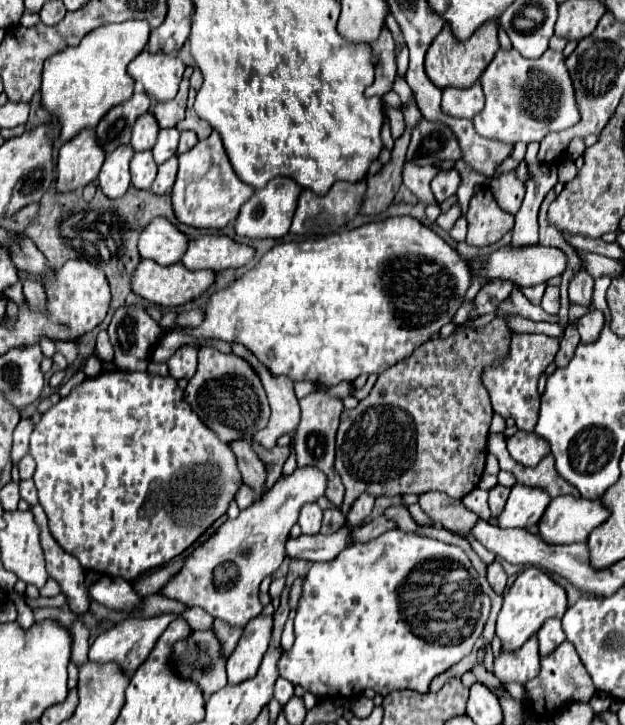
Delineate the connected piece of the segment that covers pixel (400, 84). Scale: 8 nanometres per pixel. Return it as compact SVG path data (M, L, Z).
M396 76L396 80L394 80L394 88L392 88L400 98L402 98L402 106L406 104L406 100L410 98L410 86L406 84L406 78L404 76Z

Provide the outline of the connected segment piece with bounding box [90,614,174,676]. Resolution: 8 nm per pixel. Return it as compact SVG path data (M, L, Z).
M162 614L162 616L154 616L154 618L134 618L134 620L122 620L120 624L116 624L114 628L106 630L104 634L100 634L94 644L90 646L90 662L116 662L122 672L126 676L130 676L150 654L150 650L154 648L154 642L158 640L158 636L166 630L166 626L174 620L174 614Z

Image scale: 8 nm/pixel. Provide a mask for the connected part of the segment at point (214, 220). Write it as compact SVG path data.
M212 130L212 134L200 140L194 148L180 154L180 170L172 188L172 204L178 220L182 224L194 228L224 228L228 222L238 218L242 204L254 194L254 188L244 184L226 156L220 134Z

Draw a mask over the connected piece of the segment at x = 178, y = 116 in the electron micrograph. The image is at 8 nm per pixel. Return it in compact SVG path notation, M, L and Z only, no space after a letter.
M184 78L180 82L180 90L178 94L168 100L168 102L158 102L152 112L160 124L160 128L170 128L170 126L176 126L178 120L182 120L184 116L184 110L186 110L186 98L188 98L188 80Z

